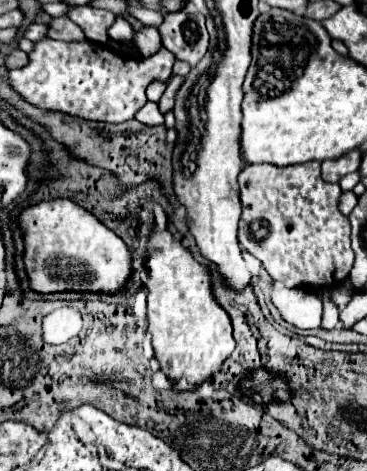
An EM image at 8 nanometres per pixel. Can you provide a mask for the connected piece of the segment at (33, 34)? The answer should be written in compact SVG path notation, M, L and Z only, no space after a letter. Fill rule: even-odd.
M30 24L24 32L24 38L32 40L32 42L38 42L38 40L46 38L46 28L48 28L46 24Z

